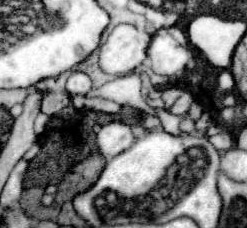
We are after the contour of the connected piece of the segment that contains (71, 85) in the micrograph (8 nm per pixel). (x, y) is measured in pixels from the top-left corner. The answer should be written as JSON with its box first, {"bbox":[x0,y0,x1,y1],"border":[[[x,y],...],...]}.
{"bbox":[66,71,92,95],"border":[[[74,71],[74,73],[70,75],[68,83],[66,83],[66,89],[68,89],[70,93],[84,95],[84,93],[88,93],[88,91],[92,89],[92,81],[88,79],[86,73],[82,73],[82,71]]]}

